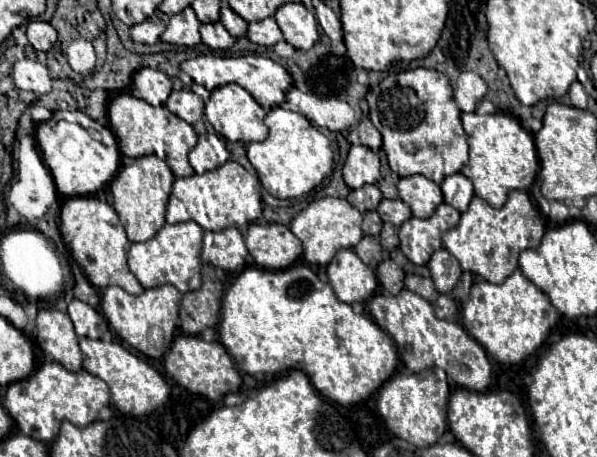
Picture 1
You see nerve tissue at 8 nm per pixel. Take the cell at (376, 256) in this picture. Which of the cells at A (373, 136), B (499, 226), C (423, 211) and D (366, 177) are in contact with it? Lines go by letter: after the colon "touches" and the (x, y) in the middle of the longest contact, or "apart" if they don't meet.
A: apart
B: apart
C: apart
D: apart

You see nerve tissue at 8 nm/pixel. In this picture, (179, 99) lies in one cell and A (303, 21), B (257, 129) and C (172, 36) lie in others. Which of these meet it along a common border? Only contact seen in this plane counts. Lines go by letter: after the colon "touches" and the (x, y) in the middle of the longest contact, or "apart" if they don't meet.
A: apart
B: touches (203, 110)
C: apart

